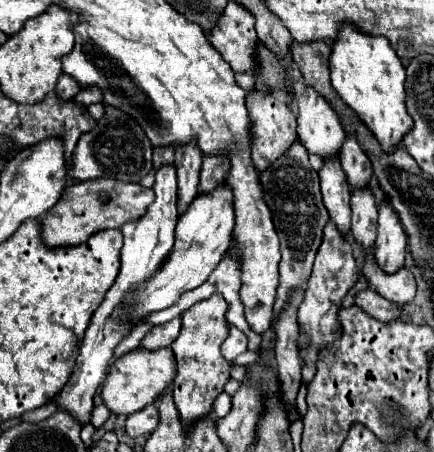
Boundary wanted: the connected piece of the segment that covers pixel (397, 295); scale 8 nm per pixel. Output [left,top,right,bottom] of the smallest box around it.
[362,248,416,306]

